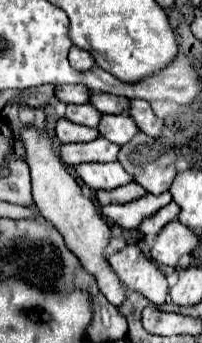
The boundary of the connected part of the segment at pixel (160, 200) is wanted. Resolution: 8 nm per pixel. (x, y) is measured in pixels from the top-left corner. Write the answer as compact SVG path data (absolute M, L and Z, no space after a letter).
M161 193L161 195L143 195L135 201L129 203L121 203L121 205L107 205L101 207L103 217L107 217L111 223L123 227L123 229L137 229L139 223L147 217L151 217L153 213L157 213L161 207L165 207L167 203L171 203L171 193Z

